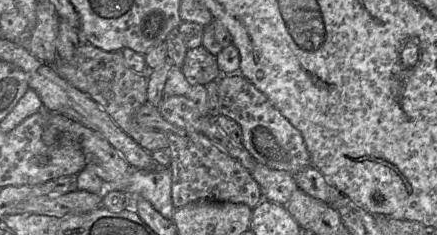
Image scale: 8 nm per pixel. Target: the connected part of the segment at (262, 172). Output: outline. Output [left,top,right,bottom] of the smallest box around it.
[249,163,299,205]

